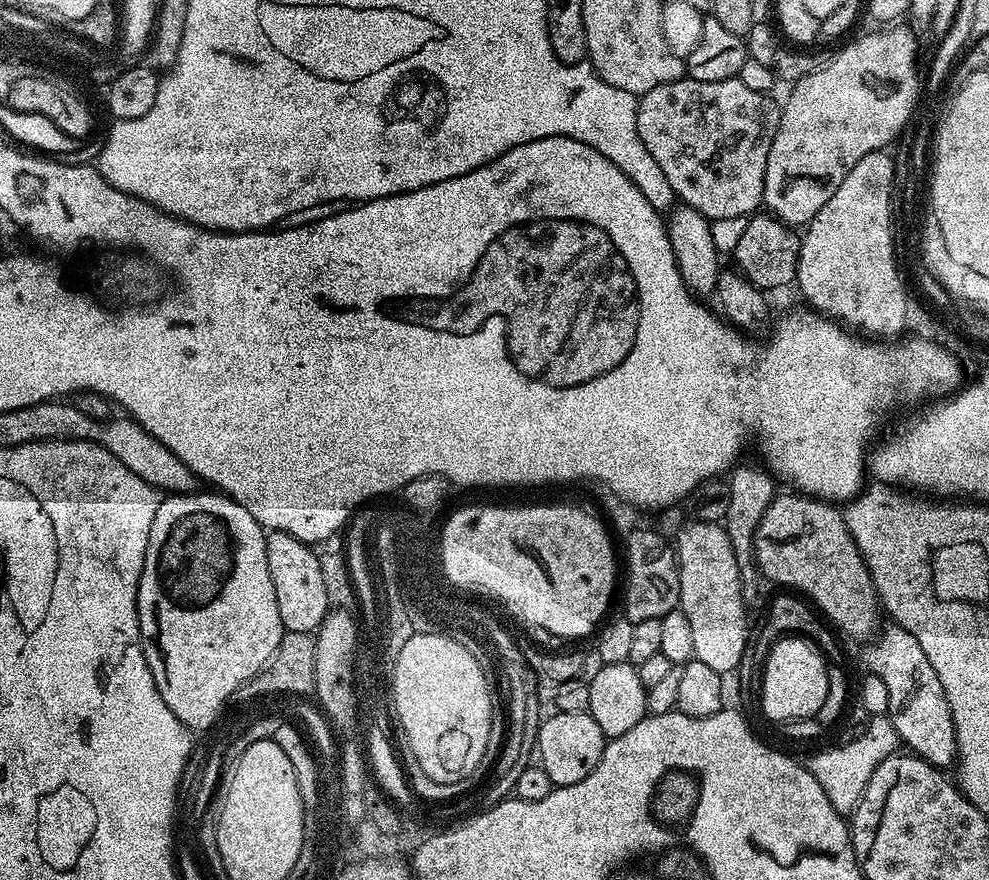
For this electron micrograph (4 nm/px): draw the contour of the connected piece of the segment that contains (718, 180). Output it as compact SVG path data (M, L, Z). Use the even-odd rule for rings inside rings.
M691 78L675 80L662 86L654 86L644 96L639 97L636 105L638 114L638 138L642 138L642 146L650 150L650 158L658 162L662 174L666 174L666 182L670 182L672 195L681 205L698 210L710 222L722 218L738 218L739 216L751 216L761 207L764 198L764 179L766 178L766 158L770 158L770 146L774 142L774 134L780 125L780 108L772 101L773 97L767 92L750 90L741 80L733 78L722 82L698 82Z

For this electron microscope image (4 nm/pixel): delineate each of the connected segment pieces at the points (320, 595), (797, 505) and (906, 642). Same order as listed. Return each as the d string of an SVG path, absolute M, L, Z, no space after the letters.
M269 531L266 535L266 566L270 566L270 582L274 582L278 618L282 618L284 631L315 633L328 617L325 580L317 553L288 532Z
M803 494L795 495L773 496L770 506L766 506L766 514L762 514L762 522L758 522L754 550L759 575L776 584L785 584L788 587L785 589L803 594L837 629L840 627L846 635L853 636L859 642L875 637L882 624L882 605L870 570L854 542L851 530L846 526L843 511L835 503Z
M888 622L879 629L878 639L865 643L863 648L863 671L867 675L882 678L886 694L890 694L886 715L899 743L903 747L905 744L909 753L920 756L935 768L951 769L957 755L956 731L950 706L946 702L942 682L938 682L938 674L934 674L934 666L930 666L930 658L926 658L922 646L918 646L918 638L914 638L914 634L910 634L900 624Z

